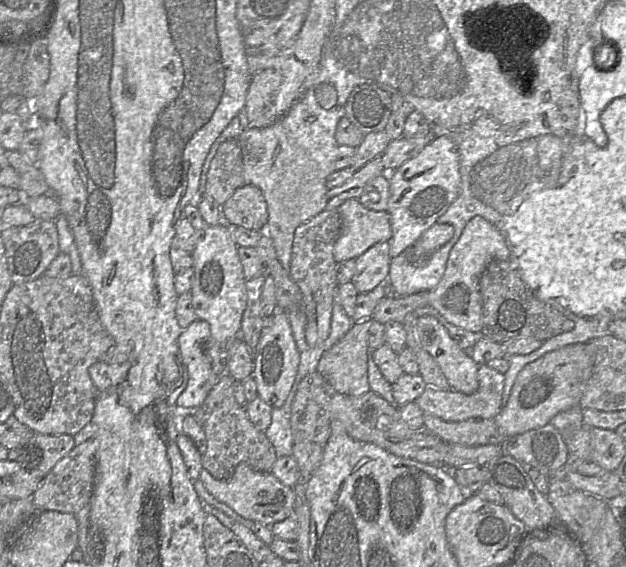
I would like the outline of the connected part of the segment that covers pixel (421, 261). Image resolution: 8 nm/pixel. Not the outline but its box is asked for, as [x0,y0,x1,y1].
[402,224,454,267]

